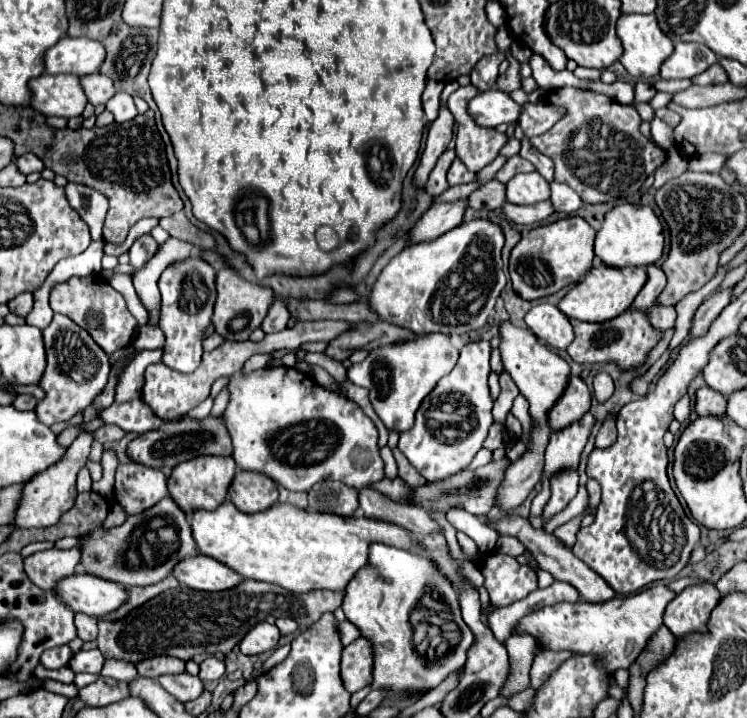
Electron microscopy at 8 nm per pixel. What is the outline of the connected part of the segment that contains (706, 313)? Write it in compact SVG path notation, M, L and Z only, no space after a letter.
M731 288L713 294L711 298L707 298L695 312L693 322L691 322L691 330L689 330L689 338L697 338L703 336L709 330L709 324L719 316L719 312L729 304L729 296L731 296Z

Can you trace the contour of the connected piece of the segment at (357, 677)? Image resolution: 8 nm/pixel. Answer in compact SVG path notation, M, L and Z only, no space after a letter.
M357 638L353 644L343 648L341 658L341 680L349 694L365 688L371 684L373 672L373 650L369 640Z

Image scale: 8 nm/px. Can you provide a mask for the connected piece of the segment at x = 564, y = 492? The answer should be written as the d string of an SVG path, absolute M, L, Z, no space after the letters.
M561 472L551 480L551 498L543 508L543 520L551 520L555 514L559 514L577 494L577 472Z

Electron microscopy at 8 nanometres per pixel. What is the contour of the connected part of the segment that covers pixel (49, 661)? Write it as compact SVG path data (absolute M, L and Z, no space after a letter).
M69 646L49 648L49 650L45 650L45 652L41 654L41 664L43 664L45 668L51 668L51 670L55 670L55 668L63 668L63 666L69 664L71 656L73 656L73 652L71 652Z

